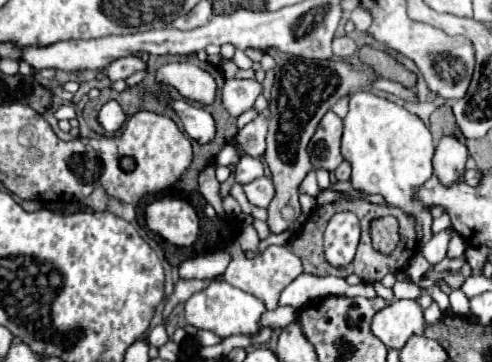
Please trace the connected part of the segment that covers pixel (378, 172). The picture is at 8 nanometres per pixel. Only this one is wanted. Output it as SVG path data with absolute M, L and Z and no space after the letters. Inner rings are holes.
M366 90L352 94L348 114L344 118L342 156L352 164L352 188L364 190L368 194L382 194L388 206L402 208L404 212L408 212L412 216L416 214L418 202L416 202L414 190L432 176L432 156L434 156L432 134L418 116L414 116L408 110L404 110L402 106L388 102L384 98L378 98Z

